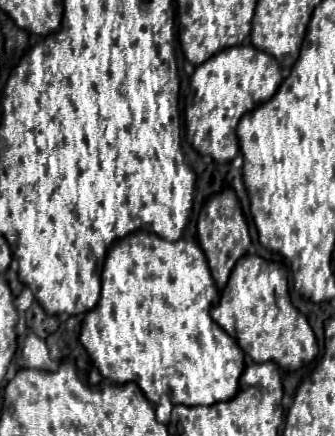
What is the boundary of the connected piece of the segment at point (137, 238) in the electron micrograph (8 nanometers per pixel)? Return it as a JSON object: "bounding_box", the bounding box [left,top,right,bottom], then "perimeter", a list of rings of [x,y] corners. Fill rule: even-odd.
{"bounding_box":[80,232,244,406],"perimeter":[[[136,232],[108,250],[102,268],[102,294],[98,306],[84,316],[80,342],[100,374],[114,384],[136,382],[146,398],[154,404],[154,396],[170,396],[170,402],[184,406],[212,406],[212,402],[228,402],[236,396],[240,374],[244,372],[244,352],[210,316],[220,294],[212,282],[204,252],[196,242],[168,242],[150,232]]]}

